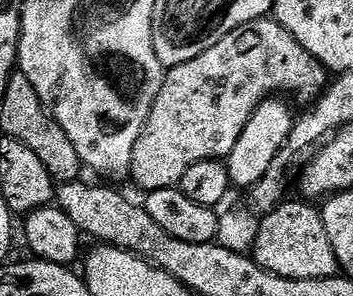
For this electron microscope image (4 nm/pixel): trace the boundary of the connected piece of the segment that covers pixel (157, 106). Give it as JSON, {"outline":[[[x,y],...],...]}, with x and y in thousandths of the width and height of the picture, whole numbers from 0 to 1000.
{"outline":[[[779,61],[697,74],[697,88],[674,88],[674,101],[640,115],[640,128],[618,142],[618,155],[595,155],[595,169],[561,182],[561,196],[516,209],[467,240],[459,304],[448,331],[436,331],[425,399],[380,493],[368,608],[408,655],[462,635],[496,635],[507,625],[516,588],[538,574],[538,561],[586,541],[643,534],[652,507],[663,507],[663,480],[674,480],[686,439],[697,439],[708,385],[720,385],[742,341],[785,318],[813,318],[841,355],[850,348],[881,358],[904,338],[932,280],[929,233],[909,223],[856,159],[844,128],[833,128],[833,115],[822,115],[822,101],[810,101]]]}

